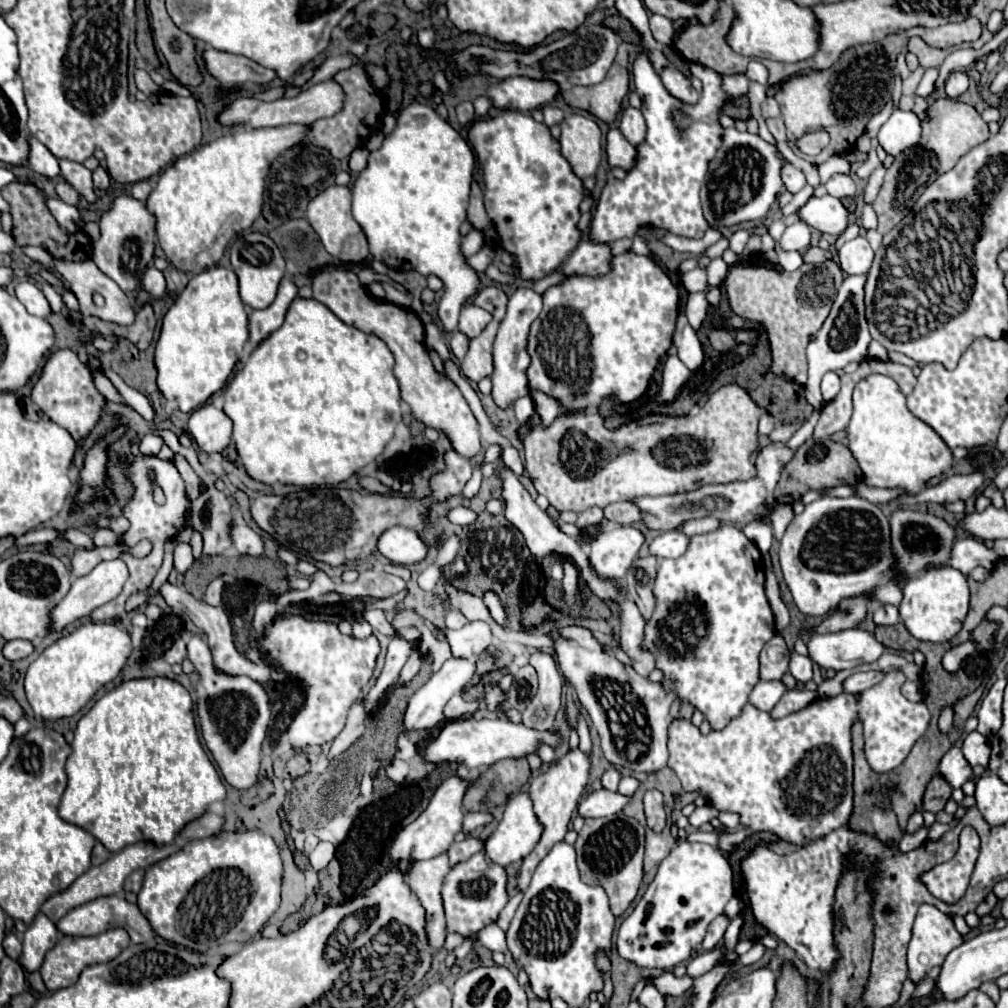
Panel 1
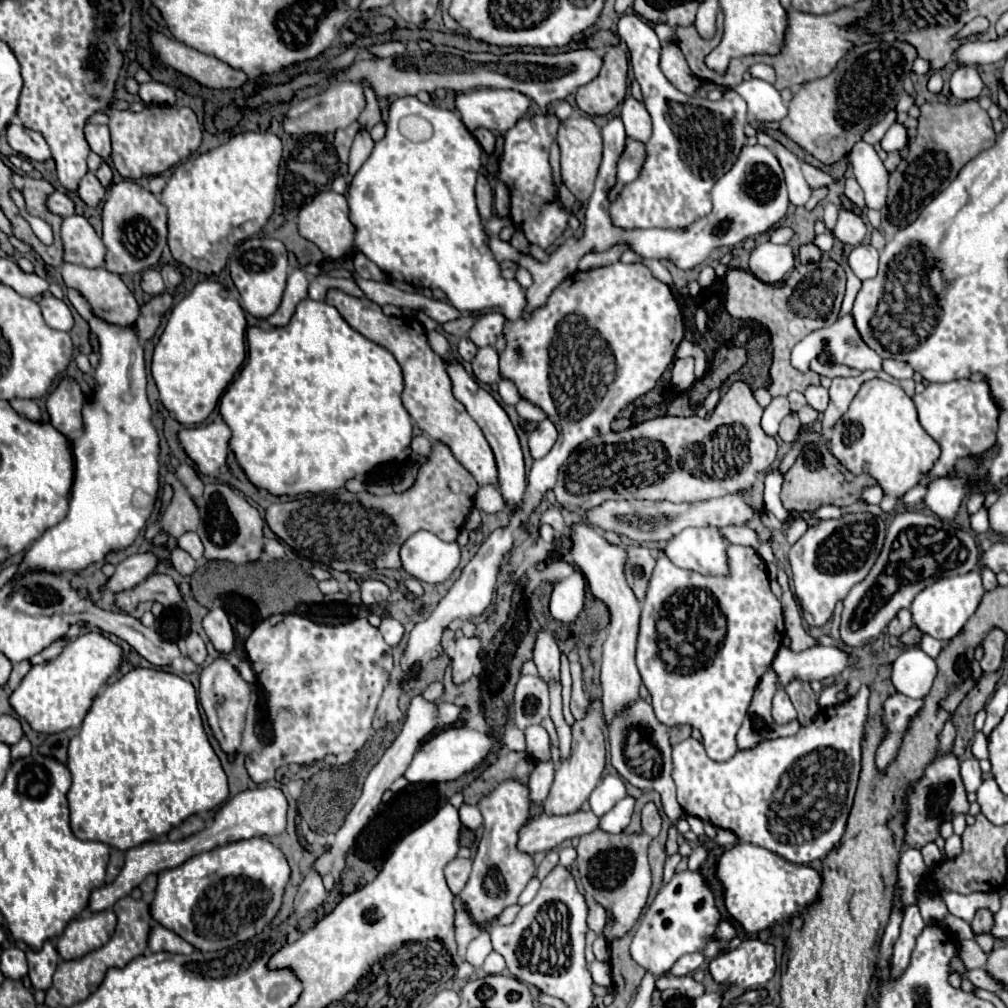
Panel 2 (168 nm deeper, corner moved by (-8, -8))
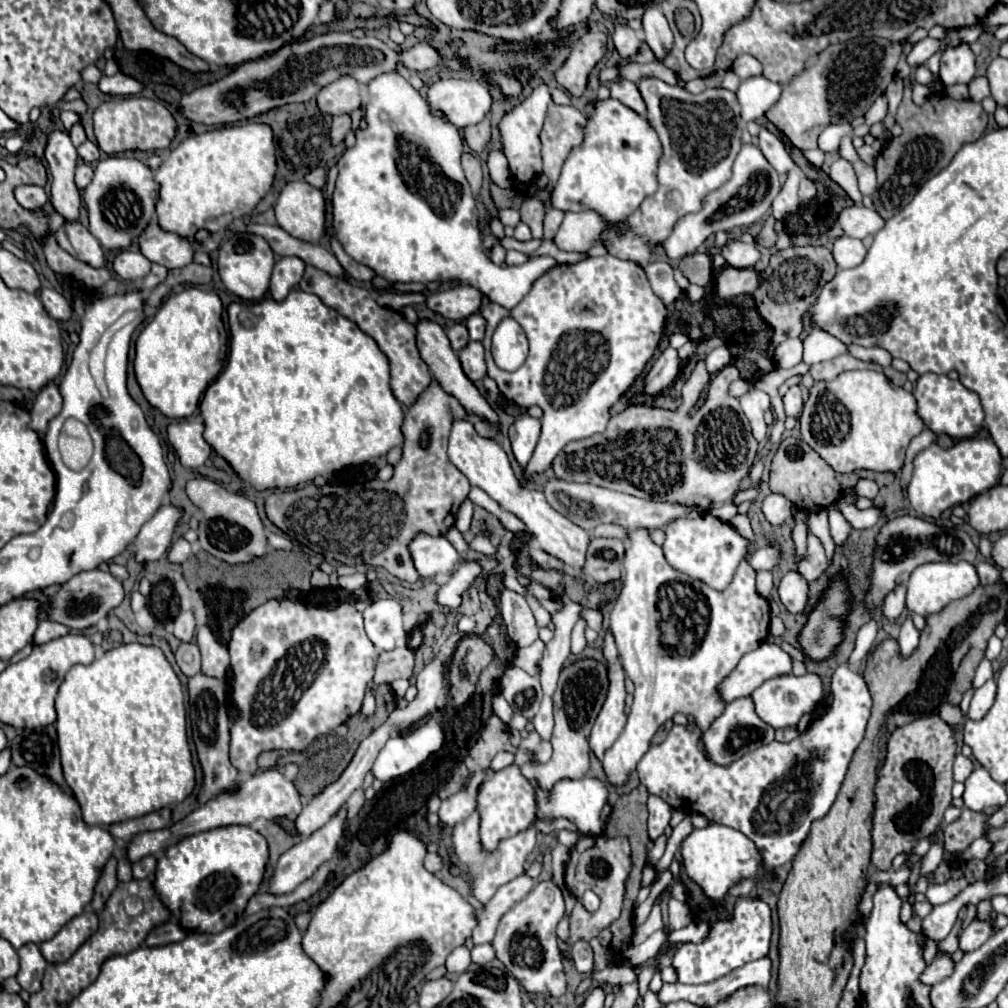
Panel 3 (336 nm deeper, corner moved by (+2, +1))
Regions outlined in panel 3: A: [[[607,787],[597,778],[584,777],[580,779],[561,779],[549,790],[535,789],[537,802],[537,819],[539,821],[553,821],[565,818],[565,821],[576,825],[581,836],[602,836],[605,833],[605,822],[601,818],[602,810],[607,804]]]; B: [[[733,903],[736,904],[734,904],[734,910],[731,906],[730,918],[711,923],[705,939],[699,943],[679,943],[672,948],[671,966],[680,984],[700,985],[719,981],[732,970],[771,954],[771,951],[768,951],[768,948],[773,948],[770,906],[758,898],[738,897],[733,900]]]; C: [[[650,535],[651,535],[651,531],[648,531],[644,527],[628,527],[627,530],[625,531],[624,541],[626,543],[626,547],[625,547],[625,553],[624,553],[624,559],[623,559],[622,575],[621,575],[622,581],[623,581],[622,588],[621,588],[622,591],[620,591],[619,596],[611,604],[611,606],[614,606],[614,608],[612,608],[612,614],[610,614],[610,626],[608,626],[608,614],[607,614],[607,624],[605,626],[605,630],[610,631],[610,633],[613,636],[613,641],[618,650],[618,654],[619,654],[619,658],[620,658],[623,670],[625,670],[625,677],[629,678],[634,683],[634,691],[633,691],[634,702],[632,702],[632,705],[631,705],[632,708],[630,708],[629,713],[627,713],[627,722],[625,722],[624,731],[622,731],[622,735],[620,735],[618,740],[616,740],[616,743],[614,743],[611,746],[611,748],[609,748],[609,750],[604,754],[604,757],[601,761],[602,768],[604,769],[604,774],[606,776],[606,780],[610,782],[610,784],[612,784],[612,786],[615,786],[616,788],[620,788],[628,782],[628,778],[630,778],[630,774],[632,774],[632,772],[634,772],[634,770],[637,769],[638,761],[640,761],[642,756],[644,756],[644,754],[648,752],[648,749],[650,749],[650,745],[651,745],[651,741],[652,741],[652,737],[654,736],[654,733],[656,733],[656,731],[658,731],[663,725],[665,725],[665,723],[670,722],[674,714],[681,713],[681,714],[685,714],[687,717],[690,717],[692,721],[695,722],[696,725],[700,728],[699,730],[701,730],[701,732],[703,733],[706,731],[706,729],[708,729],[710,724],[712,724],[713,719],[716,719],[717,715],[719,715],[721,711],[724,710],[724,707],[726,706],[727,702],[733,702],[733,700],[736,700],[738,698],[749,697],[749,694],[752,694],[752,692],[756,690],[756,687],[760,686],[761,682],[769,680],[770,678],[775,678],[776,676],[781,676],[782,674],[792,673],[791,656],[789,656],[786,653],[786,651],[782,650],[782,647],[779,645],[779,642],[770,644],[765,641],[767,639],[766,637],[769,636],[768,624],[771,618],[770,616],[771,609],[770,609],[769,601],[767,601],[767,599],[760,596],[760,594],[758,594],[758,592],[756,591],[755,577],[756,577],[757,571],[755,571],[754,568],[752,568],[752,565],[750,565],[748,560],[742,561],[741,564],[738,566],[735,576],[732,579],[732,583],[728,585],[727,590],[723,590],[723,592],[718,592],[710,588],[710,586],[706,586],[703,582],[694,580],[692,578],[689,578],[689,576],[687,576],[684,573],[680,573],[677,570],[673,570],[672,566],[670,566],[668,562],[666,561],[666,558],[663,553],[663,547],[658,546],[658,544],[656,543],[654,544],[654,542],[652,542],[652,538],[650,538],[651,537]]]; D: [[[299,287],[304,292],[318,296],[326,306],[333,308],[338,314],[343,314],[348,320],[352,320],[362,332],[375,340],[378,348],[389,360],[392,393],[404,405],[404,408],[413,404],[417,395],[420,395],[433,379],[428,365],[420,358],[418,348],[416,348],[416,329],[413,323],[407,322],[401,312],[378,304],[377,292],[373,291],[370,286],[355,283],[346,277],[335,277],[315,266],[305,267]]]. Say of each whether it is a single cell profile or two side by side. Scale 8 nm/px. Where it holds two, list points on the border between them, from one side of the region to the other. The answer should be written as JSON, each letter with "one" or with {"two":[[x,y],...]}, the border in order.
{"A":"one","B":"one","C":{"two":[[764,640],[755,649],[748,651],[715,686],[716,694],[726,702]]},"D":"one"}

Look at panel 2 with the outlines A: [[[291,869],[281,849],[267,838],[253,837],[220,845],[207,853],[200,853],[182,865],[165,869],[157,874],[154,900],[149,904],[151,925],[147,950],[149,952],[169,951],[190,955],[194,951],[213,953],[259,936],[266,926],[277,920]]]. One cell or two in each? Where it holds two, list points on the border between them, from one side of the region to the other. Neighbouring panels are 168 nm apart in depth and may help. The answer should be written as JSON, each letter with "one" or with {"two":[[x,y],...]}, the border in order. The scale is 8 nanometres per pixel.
{"A":{"two":[[153,922],[155,921],[169,928],[181,936],[195,950]]}}

